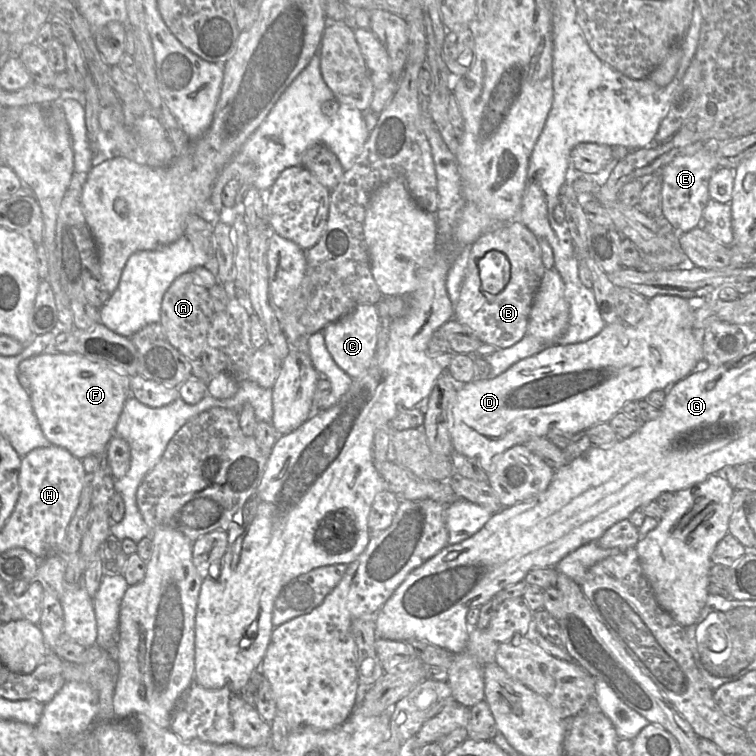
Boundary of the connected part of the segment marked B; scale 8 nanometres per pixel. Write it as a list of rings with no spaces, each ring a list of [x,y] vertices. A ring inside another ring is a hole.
[[[512,220],[503,227],[483,233],[468,247],[468,260],[461,284],[459,299],[454,309],[453,318],[459,323],[468,326],[476,336],[485,344],[494,345],[498,348],[509,348],[527,335],[530,312],[535,295],[545,274],[542,261],[542,251],[539,239],[519,220]],[[489,251],[502,252],[510,262],[511,276],[506,287],[498,294],[491,294],[483,290],[479,275],[478,262]]]

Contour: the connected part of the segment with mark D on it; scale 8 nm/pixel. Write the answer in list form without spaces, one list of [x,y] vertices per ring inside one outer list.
[[[657,295],[648,301],[649,307],[646,315],[635,326],[629,326],[623,322],[606,324],[598,335],[588,341],[568,345],[552,345],[534,356],[515,363],[508,370],[495,378],[473,379],[469,383],[460,384],[452,410],[452,442],[454,452],[477,460],[482,469],[489,474],[492,464],[494,463],[494,458],[517,444],[526,443],[533,437],[547,437],[549,433],[573,436],[597,424],[608,423],[628,402],[646,399],[648,395],[655,390],[667,390],[674,383],[690,375],[695,370],[697,364],[704,359],[704,329],[694,328],[694,310],[690,308],[688,299],[676,295]]]

